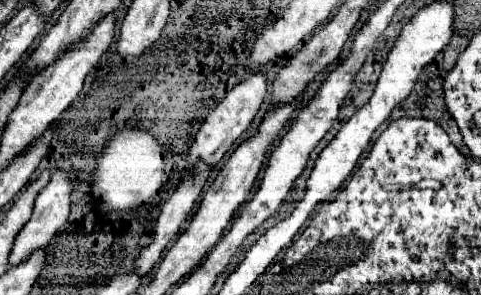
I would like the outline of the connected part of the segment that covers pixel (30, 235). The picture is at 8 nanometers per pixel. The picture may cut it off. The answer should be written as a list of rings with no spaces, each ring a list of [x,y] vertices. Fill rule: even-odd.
[[[56,171],[48,185],[38,193],[36,201],[34,201],[34,209],[32,209],[32,217],[28,219],[28,223],[18,231],[12,251],[10,251],[10,259],[8,259],[8,269],[10,267],[18,267],[18,263],[24,263],[24,259],[28,259],[34,251],[44,249],[46,243],[50,243],[50,239],[64,229],[68,215],[70,215],[70,191],[72,191],[72,181],[70,181],[68,171]]]

